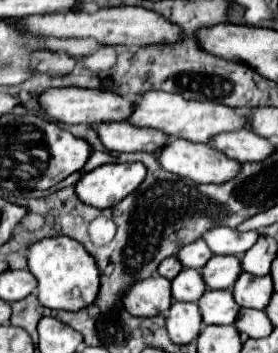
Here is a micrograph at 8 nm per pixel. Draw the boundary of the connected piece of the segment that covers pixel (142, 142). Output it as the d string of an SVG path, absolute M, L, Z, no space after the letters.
M129 122L99 124L95 130L111 152L159 152L169 142L167 134L151 128L137 128Z

